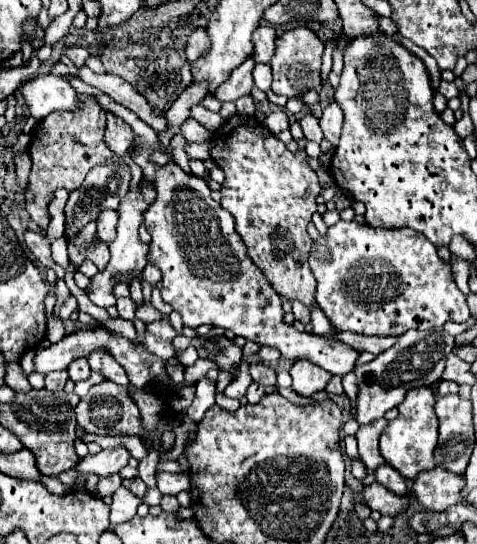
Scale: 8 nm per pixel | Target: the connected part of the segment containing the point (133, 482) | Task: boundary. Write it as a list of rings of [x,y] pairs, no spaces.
[[[135,477],[135,479],[125,479],[125,481],[123,481],[123,487],[127,487],[127,489],[129,489],[133,495],[137,495],[137,497],[143,497],[145,491],[147,491],[145,483],[143,483],[139,477]]]

